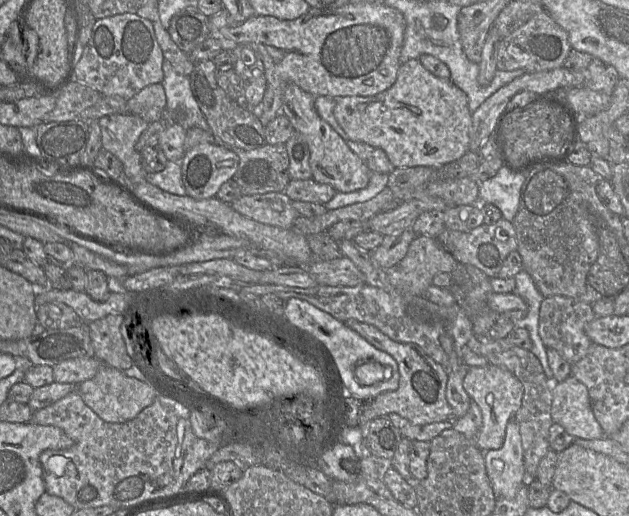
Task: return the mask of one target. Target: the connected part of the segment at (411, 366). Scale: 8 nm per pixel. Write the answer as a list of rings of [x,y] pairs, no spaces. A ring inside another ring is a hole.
[[[354,319],[345,322],[377,349],[390,354],[398,364],[399,386],[395,391],[388,391],[378,395],[371,401],[364,402],[359,420],[363,439],[366,445],[369,423],[381,416],[397,413],[414,425],[426,425],[453,419],[453,410],[446,399],[446,387],[449,374],[444,366],[434,361],[421,347],[413,343],[402,343],[390,339],[378,328]]]

